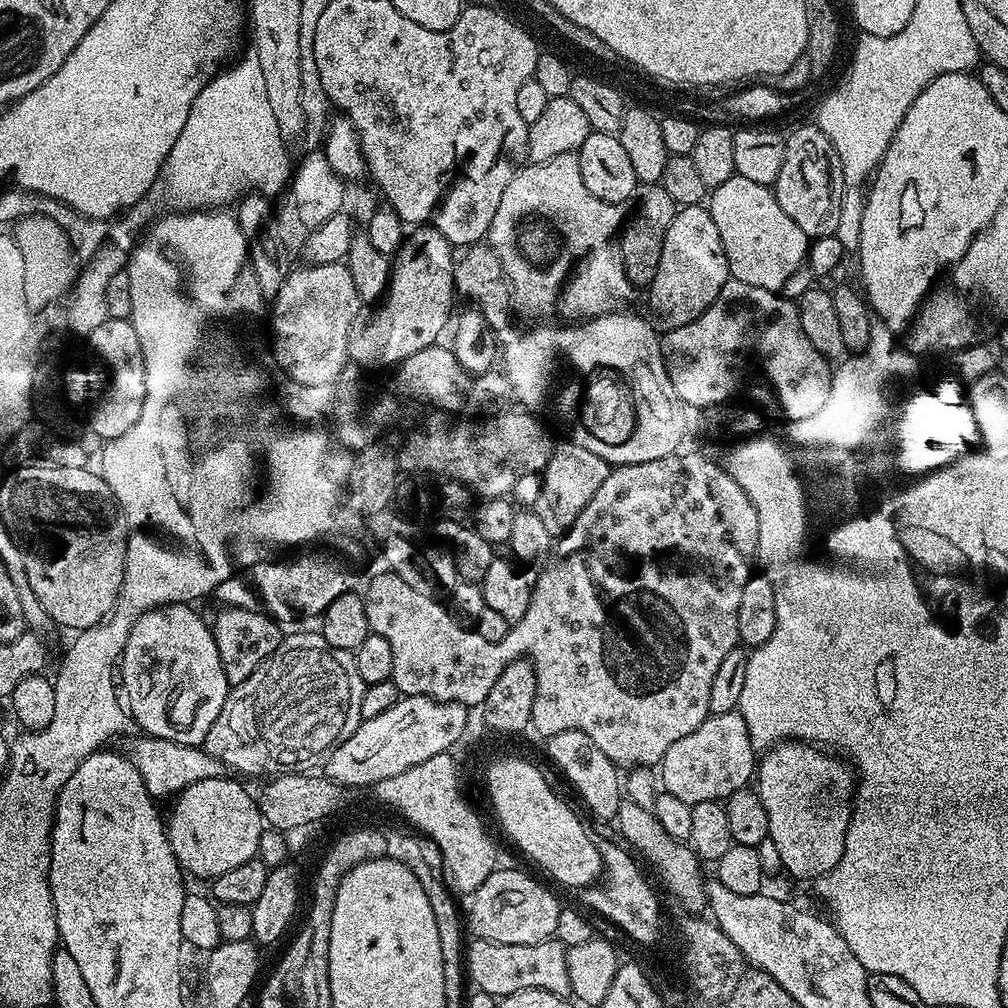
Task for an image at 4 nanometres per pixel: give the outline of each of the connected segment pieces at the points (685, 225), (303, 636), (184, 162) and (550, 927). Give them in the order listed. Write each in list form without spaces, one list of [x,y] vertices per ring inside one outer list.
[[[704,204],[683,205],[666,230],[662,262],[658,262],[658,274],[654,274],[654,282],[647,293],[648,304],[652,307],[651,319],[664,330],[694,322],[694,318],[701,316],[714,298],[718,298],[729,278],[726,250],[718,235],[718,226],[714,226],[714,218]]]
[[[312,630],[312,632],[296,632],[293,636],[285,635],[281,639],[280,645],[276,648],[273,656],[263,660],[254,670],[254,674],[250,674],[250,678],[246,678],[246,682],[235,685],[229,691],[226,702],[222,706],[222,714],[218,714],[218,718],[214,718],[214,726],[210,726],[202,747],[215,760],[222,762],[225,769],[232,771],[233,768],[234,771],[241,772],[241,774],[236,773],[241,777],[260,776],[267,768],[280,768],[276,770],[303,769],[300,768],[303,764],[312,764],[316,759],[319,761],[325,755],[326,751],[338,747],[342,742],[346,742],[346,738],[350,738],[350,734],[354,734],[354,730],[358,730],[361,722],[360,715],[362,714],[362,694],[365,687],[366,685],[362,682],[362,678],[358,678],[358,666],[356,665],[356,658],[353,653],[346,650],[338,650],[334,646],[330,646],[326,642],[326,638],[316,630]]]
[[[248,54],[237,64],[231,64],[217,71],[206,86],[200,88],[198,98],[194,98],[190,106],[190,114],[186,114],[186,126],[182,126],[178,142],[174,142],[160,167],[159,178],[152,184],[151,199],[156,199],[164,210],[216,210],[221,206],[235,205],[245,193],[260,193],[274,198],[283,188],[285,191],[289,187],[290,164],[288,168],[288,154],[284,150],[286,143],[279,133],[277,119],[266,95],[258,58],[255,54]]]
[[[497,867],[496,871],[490,874],[490,878],[486,878],[486,882],[482,882],[482,886],[478,886],[478,890],[471,893],[469,900],[472,901],[469,902],[468,908],[466,904],[466,928],[477,940],[503,944],[541,944],[556,935],[561,901],[556,901],[555,894],[546,885],[539,884],[534,877],[527,876],[516,868]]]

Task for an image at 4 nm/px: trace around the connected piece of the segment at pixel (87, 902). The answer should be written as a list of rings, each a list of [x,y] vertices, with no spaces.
[[[108,750],[94,751],[80,763],[78,770],[70,774],[66,786],[62,786],[60,797],[56,800],[56,815],[52,826],[52,864],[48,867],[48,885],[52,888],[52,901],[56,907],[56,925],[60,931],[59,943],[63,951],[68,952],[70,958],[74,958],[74,962],[78,962],[78,970],[108,968],[108,972],[120,972],[120,968],[128,968],[128,972],[148,972],[148,976],[164,976],[164,984],[168,984],[172,976],[182,976],[180,923],[182,922],[182,902],[186,895],[185,877],[168,842],[165,823],[162,818],[160,820],[152,806],[154,797],[148,793],[142,774],[138,774],[138,770],[127,755],[120,753],[119,756],[116,752],[104,751]]]

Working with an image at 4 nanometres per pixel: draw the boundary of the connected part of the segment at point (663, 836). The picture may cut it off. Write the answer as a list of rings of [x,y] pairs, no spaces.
[[[625,799],[620,804],[614,824],[615,827],[620,827],[620,832],[624,835],[625,841],[623,840],[623,843],[625,845],[631,846],[637,853],[640,851],[650,863],[660,867],[660,880],[668,887],[669,894],[678,903],[685,904],[688,907],[687,911],[692,914],[700,914],[705,911],[706,876],[700,873],[700,867],[702,867],[700,857],[692,851],[687,843],[670,839],[652,812],[638,806],[630,799]]]

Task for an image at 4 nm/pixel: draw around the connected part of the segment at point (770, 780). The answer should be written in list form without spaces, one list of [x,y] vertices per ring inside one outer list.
[[[781,742],[759,757],[754,784],[762,798],[762,806],[766,806],[766,818],[770,818],[768,840],[776,847],[785,870],[808,881],[834,870],[838,858],[842,858],[846,830],[854,811],[853,769],[843,759],[819,747],[803,742]]]

